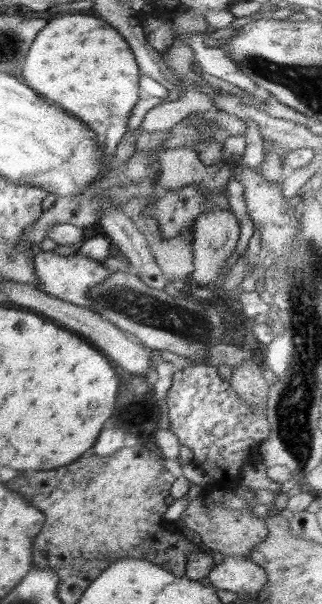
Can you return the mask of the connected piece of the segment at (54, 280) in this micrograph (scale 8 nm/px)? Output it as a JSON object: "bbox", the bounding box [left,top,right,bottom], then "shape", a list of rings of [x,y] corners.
{"bbox":[33,251,112,311],"shape":[[[39,251],[33,256],[34,269],[38,283],[36,287],[41,291],[61,300],[76,304],[94,311],[92,300],[88,298],[88,290],[103,282],[112,272],[105,268],[103,261],[87,258],[80,254],[59,255],[53,251]]]}

